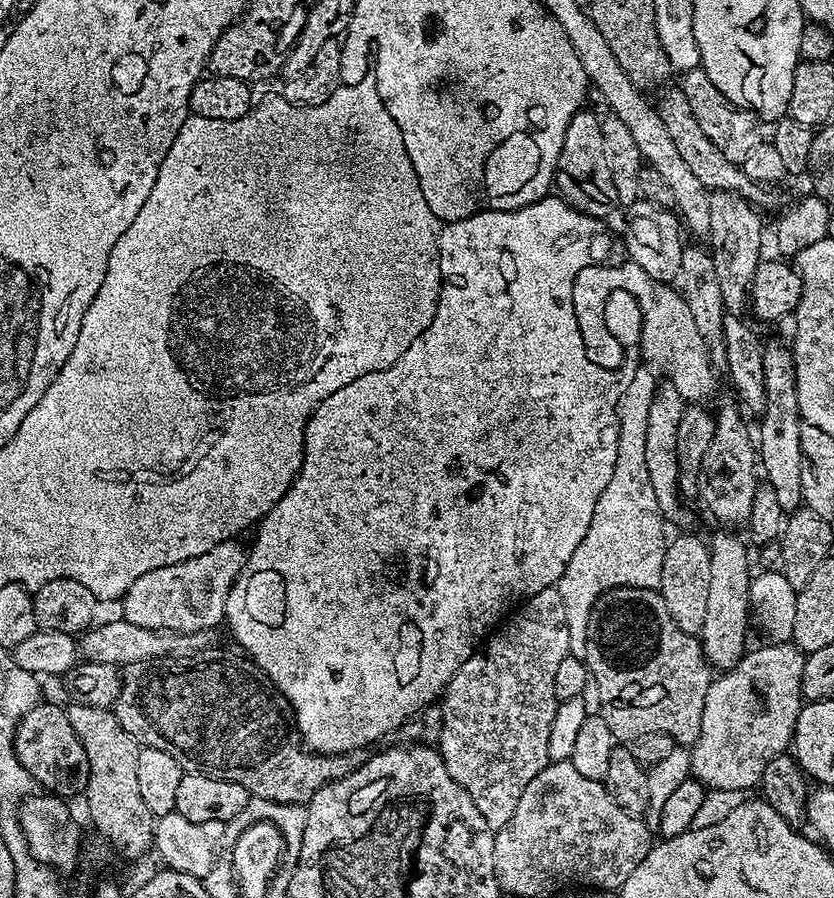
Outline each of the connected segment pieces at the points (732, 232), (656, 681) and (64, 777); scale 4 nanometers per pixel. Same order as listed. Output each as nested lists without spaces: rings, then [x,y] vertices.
[[[714,190],[710,198],[710,246],[719,285],[722,286],[726,317],[736,320],[736,324],[745,324],[744,312],[748,310],[755,272],[764,254],[761,213],[736,192]]]
[[[626,586],[625,588],[611,588],[608,592],[603,592],[596,600],[596,605],[592,607],[590,622],[588,623],[588,655],[586,657],[588,671],[594,681],[594,692],[600,699],[598,714],[610,726],[610,734],[613,741],[631,742],[642,738],[642,734],[666,734],[676,740],[677,745],[691,746],[696,743],[702,730],[702,710],[706,706],[706,690],[713,682],[714,672],[710,667],[708,659],[704,656],[704,645],[699,639],[682,630],[678,630],[678,625],[674,623],[674,618],[670,618],[670,610],[666,610],[666,602],[662,599],[659,591],[655,588],[635,588]]]
[[[41,702],[20,719],[16,727],[14,746],[18,762],[33,777],[45,793],[61,798],[73,798],[88,787],[88,759],[86,750],[70,726],[70,718],[63,707]]]

